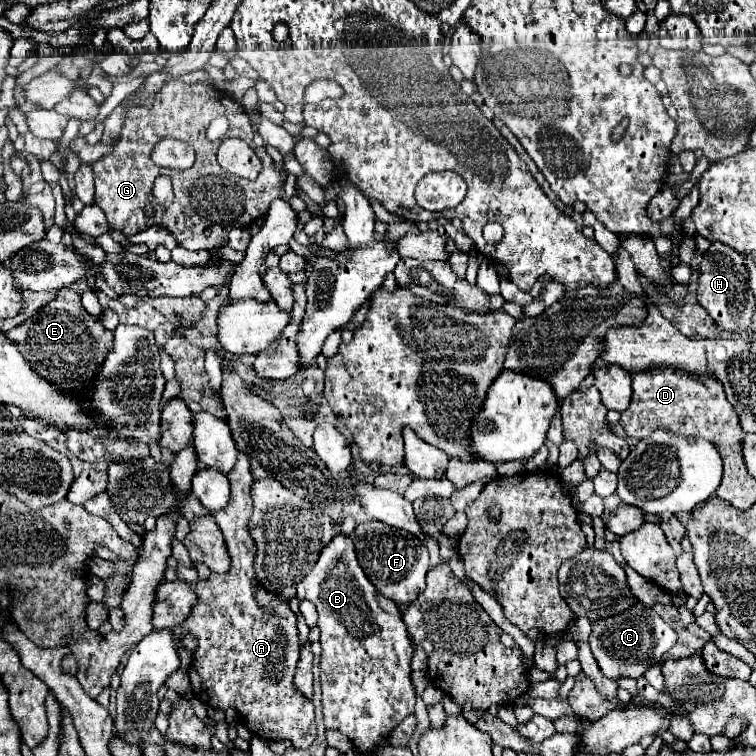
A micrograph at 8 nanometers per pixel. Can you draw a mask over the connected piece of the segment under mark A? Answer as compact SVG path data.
M239 452L235 468L227 474L231 482L231 496L229 496L229 508L211 512L215 522L219 522L219 528L223 532L227 552L231 558L231 568L227 574L211 574L209 580L197 582L195 594L197 604L195 610L191 610L191 616L181 624L183 632L191 632L197 636L199 646L193 654L193 662L189 666L189 678L191 678L191 690L193 694L213 706L213 708L235 708L241 718L247 722L247 728L263 738L263 740L291 740L295 748L307 748L317 738L317 724L315 724L315 710L309 700L303 698L301 692L293 688L293 674L299 660L299 630L295 622L295 614L291 612L289 604L279 600L275 594L267 592L265 588L259 588L253 576L253 558L255 558L255 542L247 532L247 522L253 510L251 502L251 472L249 472L249 458Z

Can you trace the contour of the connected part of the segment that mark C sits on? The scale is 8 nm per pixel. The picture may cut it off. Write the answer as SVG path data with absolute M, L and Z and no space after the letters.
M641 602L627 608L627 612L621 612L617 616L609 616L607 620L595 620L591 624L591 636L589 646L593 650L593 656L601 668L601 672L611 678L641 678L647 668L661 662L663 654L673 648L677 642L677 632L661 620L653 608L643 606Z

